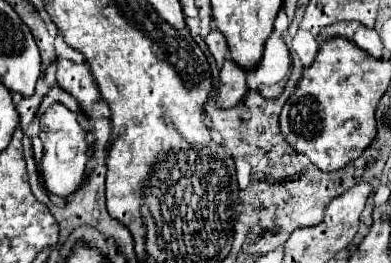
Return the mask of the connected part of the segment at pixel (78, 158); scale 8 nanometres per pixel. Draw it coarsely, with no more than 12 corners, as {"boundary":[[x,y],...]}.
{"boundary":[[54,102],[40,116],[42,174],[50,194],[84,180],[84,130]]}

